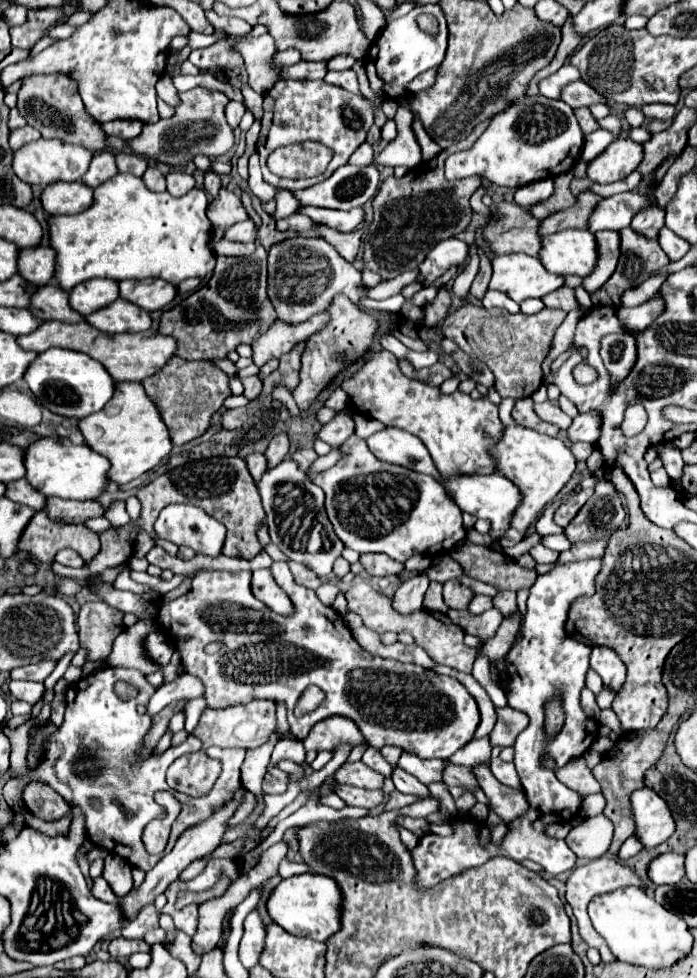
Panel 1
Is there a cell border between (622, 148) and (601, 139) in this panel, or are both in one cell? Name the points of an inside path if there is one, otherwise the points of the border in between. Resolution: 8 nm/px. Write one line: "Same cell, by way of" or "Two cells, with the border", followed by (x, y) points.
Two cells, with the border (589, 163), (592, 160), (598, 159), (602, 152), (607, 151), (610, 144), (613, 144), (616, 138)

